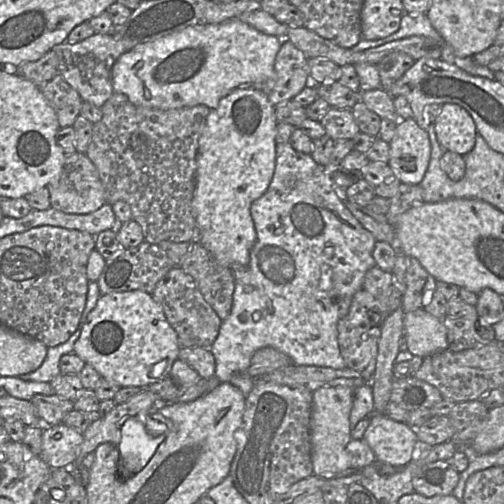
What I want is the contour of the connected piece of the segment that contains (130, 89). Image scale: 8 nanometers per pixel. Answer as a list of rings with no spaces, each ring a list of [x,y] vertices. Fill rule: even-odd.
[[[238,19],[219,24],[188,26],[124,52],[111,69],[113,91],[126,95],[129,101],[137,106],[171,110],[205,105],[214,110],[220,99],[232,90],[248,87],[252,83],[266,79],[274,79],[275,58],[282,43],[281,38],[262,33]]]

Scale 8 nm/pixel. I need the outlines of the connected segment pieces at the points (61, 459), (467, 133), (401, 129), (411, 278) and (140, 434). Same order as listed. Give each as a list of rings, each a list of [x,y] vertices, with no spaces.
[[[60,423],[43,429],[40,457],[51,469],[68,468],[77,457],[83,433]]]
[[[457,104],[441,105],[440,113],[434,119],[434,130],[437,141],[447,151],[463,156],[475,146],[475,122],[471,115]]]
[[[414,118],[403,120],[396,127],[395,135],[389,143],[390,152],[387,164],[402,184],[419,185],[428,169],[431,157],[431,144],[428,133],[420,128]]]
[[[405,256],[405,265],[406,289],[402,294],[401,309],[407,314],[429,304],[436,292],[437,280],[412,257]]]
[[[136,416],[126,418],[121,425],[121,440],[117,445],[120,468],[133,474],[142,470],[163,439],[164,434],[149,432]]]

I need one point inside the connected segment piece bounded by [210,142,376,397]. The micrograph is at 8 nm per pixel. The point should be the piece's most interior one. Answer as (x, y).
(310, 256)

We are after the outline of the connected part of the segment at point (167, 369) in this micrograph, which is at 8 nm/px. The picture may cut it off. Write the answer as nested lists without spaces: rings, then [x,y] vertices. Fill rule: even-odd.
[[[134,290],[100,295],[88,314],[73,353],[91,365],[102,378],[119,387],[147,388],[171,376],[171,367],[179,358],[178,336],[162,307],[148,292]]]

